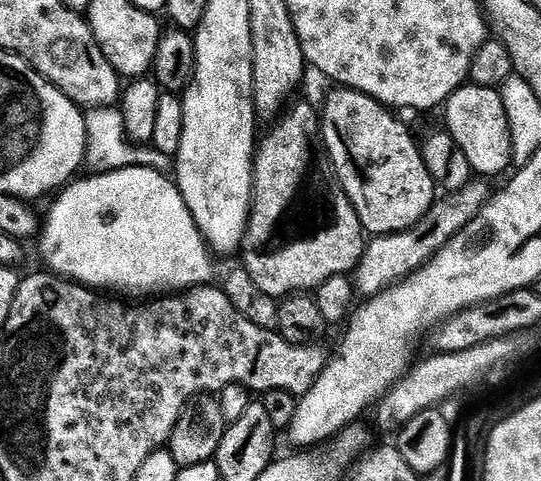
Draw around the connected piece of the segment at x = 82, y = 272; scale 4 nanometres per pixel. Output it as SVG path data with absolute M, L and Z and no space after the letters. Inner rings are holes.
M135 166L132 168L117 168L114 172L87 175L87 180L81 178L65 185L57 193L58 201L50 208L50 217L45 217L44 229L40 234L42 240L42 256L46 259L45 267L49 271L65 276L71 280L77 280L79 284L87 285L95 290L114 290L110 288L123 288L126 292L150 292L146 294L170 294L175 290L185 290L207 283L210 276L210 258L205 241L201 232L198 231L196 222L188 210L188 206L182 197L182 191L173 179L158 173L159 169L154 166Z

